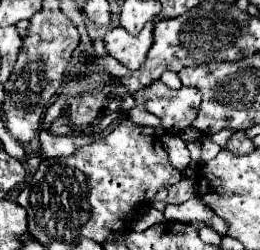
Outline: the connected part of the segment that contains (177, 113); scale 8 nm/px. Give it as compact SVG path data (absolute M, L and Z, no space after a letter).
M162 81L152 83L140 99L146 101L146 109L162 121L166 133L180 133L190 127L198 115L200 91L194 87L182 87L178 91L168 89Z

